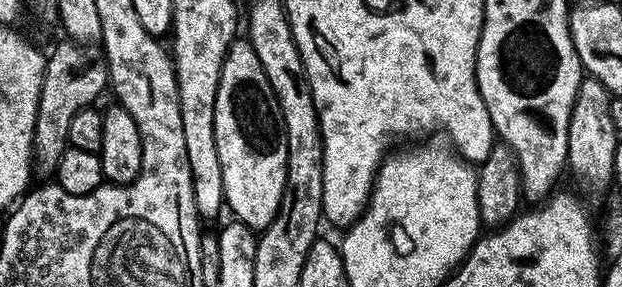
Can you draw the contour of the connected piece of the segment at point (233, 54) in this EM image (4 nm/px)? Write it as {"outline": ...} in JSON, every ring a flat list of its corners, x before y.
{"outline":[[235,39,222,63,214,129,224,174,225,207,234,211,233,219,250,228,267,228,272,218,276,218,284,194,288,146,282,111,249,39]]}

